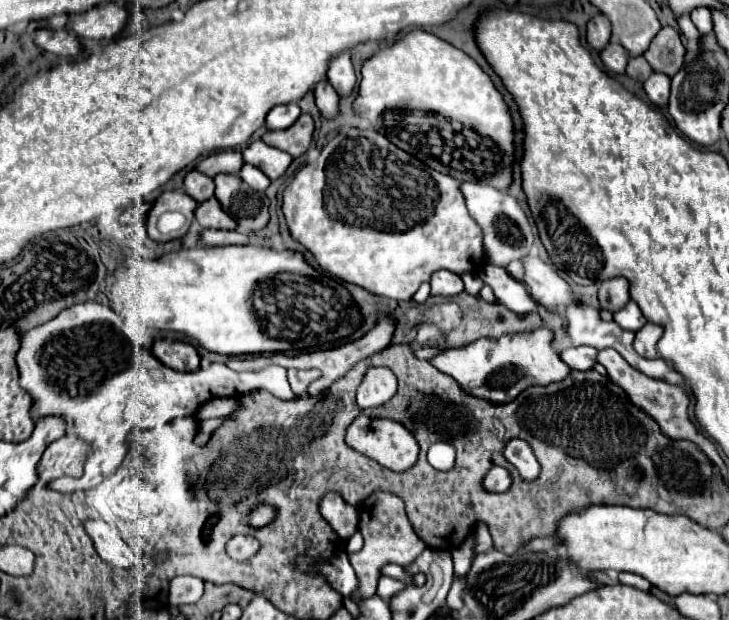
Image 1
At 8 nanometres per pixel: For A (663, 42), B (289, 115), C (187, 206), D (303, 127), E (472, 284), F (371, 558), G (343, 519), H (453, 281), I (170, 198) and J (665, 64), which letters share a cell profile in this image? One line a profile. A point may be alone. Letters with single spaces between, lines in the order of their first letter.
A J
B
C I
D
E
F
G
H

